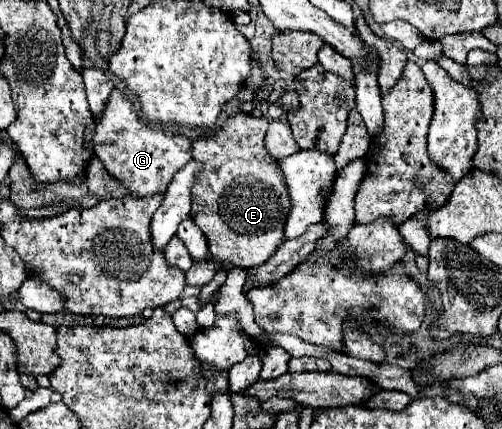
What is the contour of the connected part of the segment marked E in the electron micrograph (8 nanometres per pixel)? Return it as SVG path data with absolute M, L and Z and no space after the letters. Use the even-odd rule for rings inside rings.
M237 113L215 137L193 143L193 159L201 161L205 167L191 191L191 219L205 233L213 261L193 263L185 273L187 285L207 285L223 263L247 269L261 265L283 243L283 227L291 209L291 197L279 165L269 159L263 147L267 125L267 119Z

